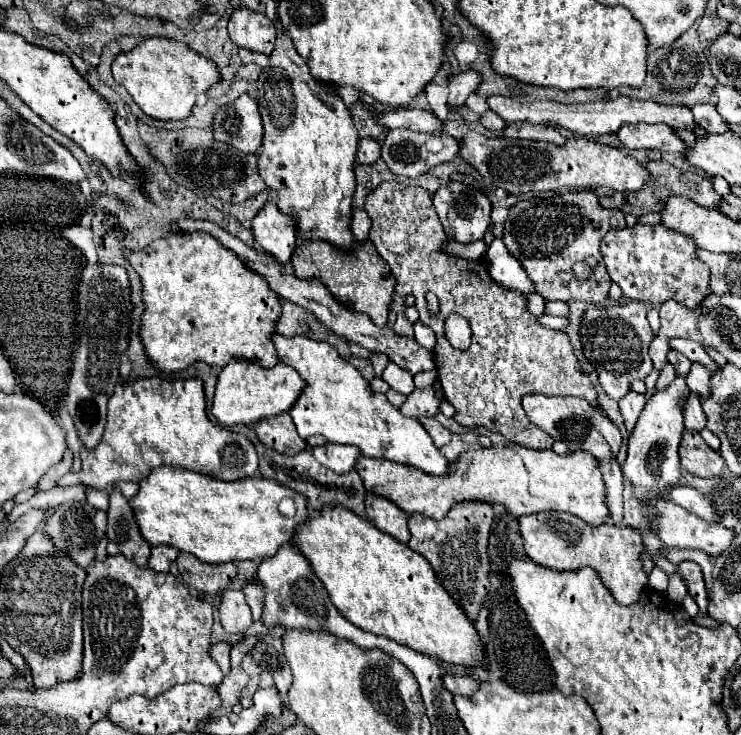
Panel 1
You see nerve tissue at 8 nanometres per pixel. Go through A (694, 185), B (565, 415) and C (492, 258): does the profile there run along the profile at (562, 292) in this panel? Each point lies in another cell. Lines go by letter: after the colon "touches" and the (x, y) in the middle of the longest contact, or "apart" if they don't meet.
A: touches (604, 207)
B: apart
C: touches (518, 264)

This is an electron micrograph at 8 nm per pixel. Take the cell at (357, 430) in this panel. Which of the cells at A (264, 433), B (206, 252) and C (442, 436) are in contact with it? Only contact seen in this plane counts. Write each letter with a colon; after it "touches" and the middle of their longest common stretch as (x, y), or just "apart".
A: touches (295, 427)
B: touches (273, 345)
C: touches (428, 434)

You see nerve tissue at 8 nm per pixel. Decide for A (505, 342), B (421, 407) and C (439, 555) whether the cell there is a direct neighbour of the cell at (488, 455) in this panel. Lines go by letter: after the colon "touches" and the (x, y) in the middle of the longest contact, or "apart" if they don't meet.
A: touches (529, 447)
B: apart
C: touches (449, 509)

